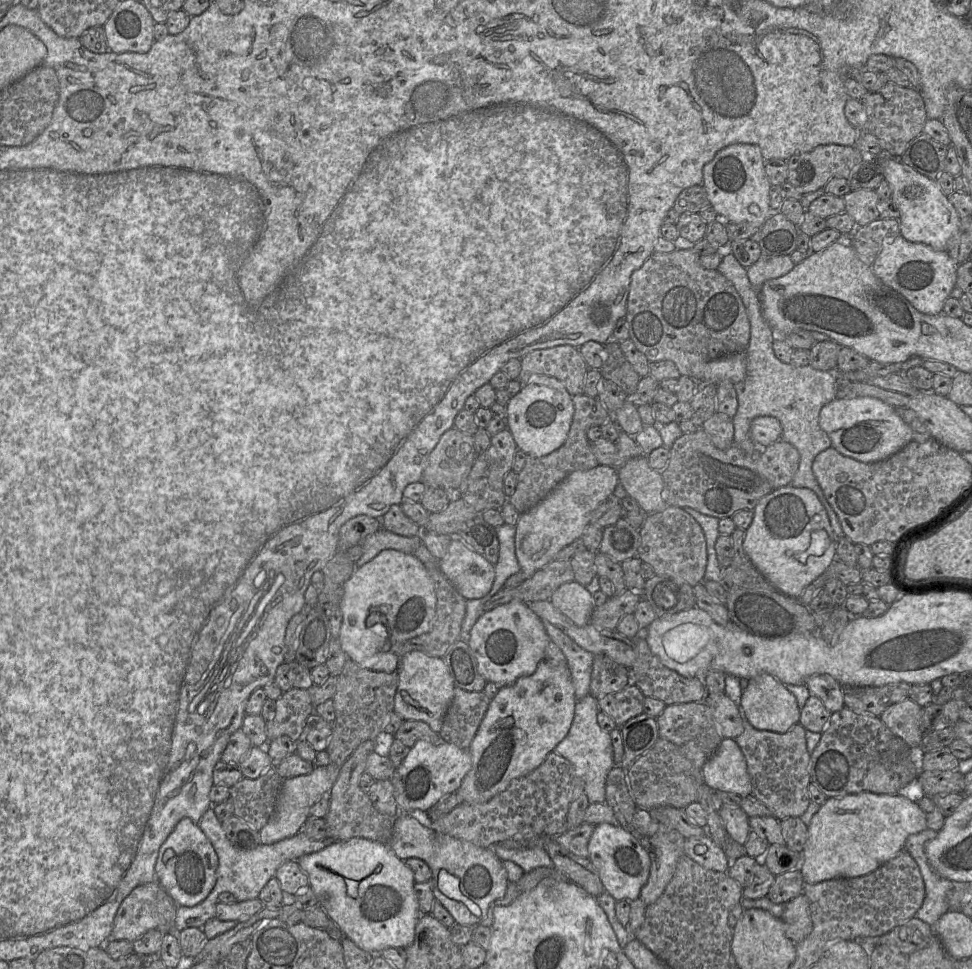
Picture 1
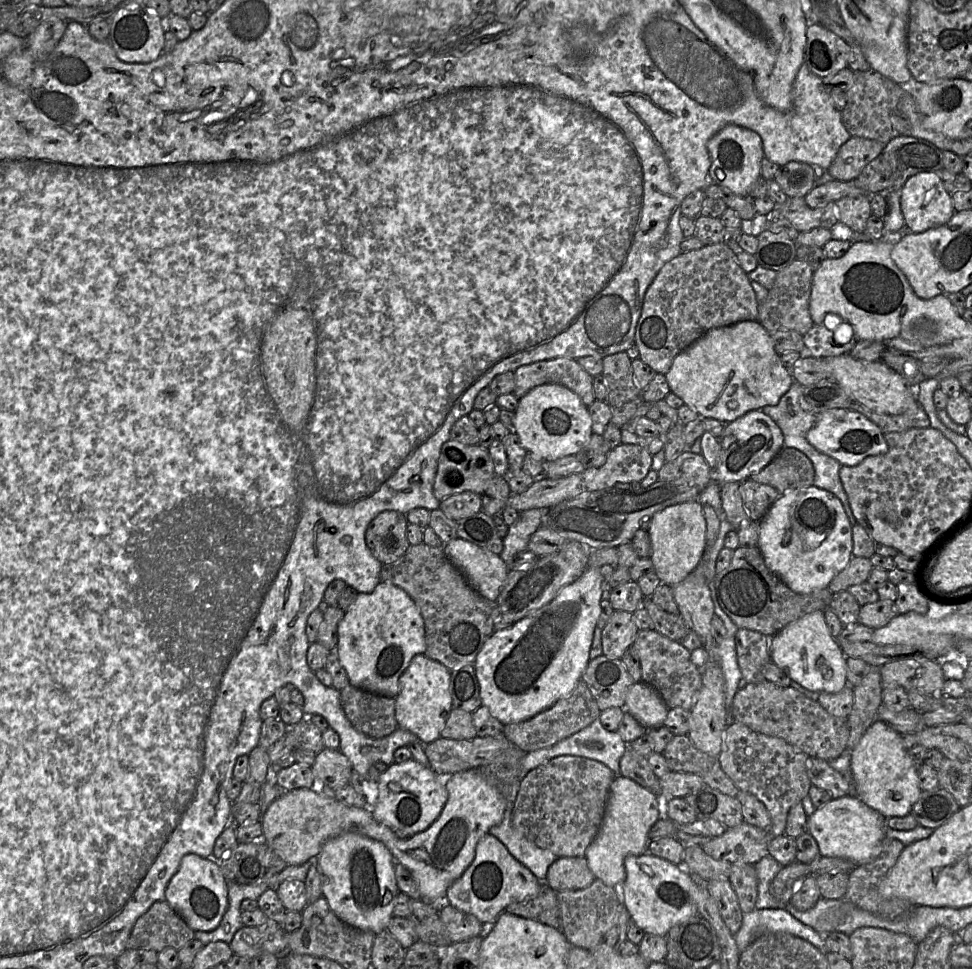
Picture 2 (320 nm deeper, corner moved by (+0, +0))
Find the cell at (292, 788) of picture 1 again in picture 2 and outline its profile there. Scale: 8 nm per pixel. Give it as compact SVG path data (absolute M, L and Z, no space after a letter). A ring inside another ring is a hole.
M425 654L415 655L399 678L399 693L395 698L395 716L398 727L416 735L422 744L440 738L440 733L452 710L450 670Z

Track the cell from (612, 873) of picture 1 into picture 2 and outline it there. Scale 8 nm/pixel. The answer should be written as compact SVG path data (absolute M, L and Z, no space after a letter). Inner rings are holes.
M648 851L640 855L628 855L624 859L626 877L622 883L623 905L633 920L644 932L666 936L669 929L697 913L695 904L696 885L691 874L682 867L668 860L654 856Z

